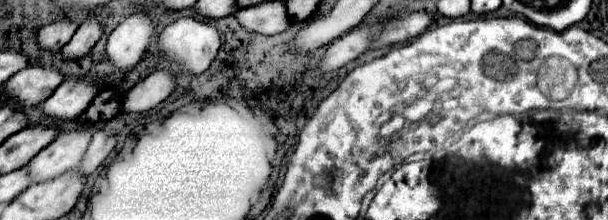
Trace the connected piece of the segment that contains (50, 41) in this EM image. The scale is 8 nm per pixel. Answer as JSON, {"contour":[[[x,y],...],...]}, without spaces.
{"contour":[[[65,17],[61,21],[45,25],[39,29],[39,45],[49,51],[59,51],[65,43],[69,43],[69,39],[77,31],[77,27],[79,25],[71,17]]]}

